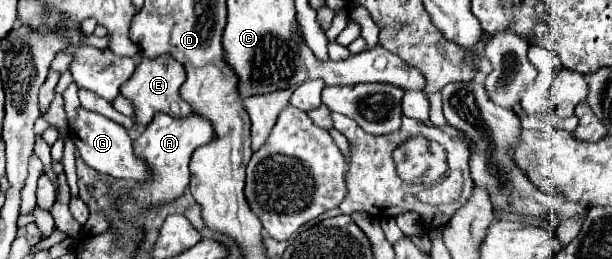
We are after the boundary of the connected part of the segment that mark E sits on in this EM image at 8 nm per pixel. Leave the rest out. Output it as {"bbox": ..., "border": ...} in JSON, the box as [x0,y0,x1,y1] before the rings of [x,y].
{"bbox":[121,57,193,125],"border":[[[141,57],[133,77],[121,87],[121,95],[131,99],[135,107],[135,119],[139,125],[147,125],[157,111],[165,111],[167,115],[173,117],[187,117],[193,109],[189,109],[189,103],[185,103],[185,99],[179,95],[183,81],[185,81],[185,67],[177,65],[173,57],[157,57],[157,59]]]}

